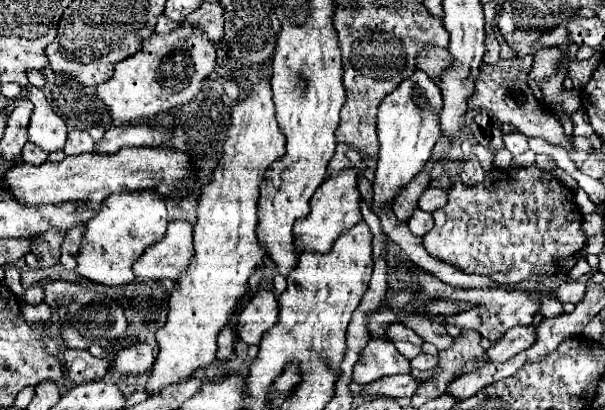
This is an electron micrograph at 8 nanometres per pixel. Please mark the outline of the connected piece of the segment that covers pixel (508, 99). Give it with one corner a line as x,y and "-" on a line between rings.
532,56
500,60
498,64
482,64
478,78
474,80
474,92
468,98
468,110
486,110
500,124
510,124
524,132
526,136
538,136
552,146
560,146
566,152
574,152
574,136
568,136
562,124
550,114
544,112
544,106
536,100
530,86
526,84
526,76
532,66

